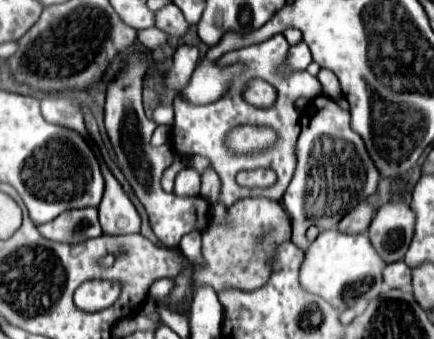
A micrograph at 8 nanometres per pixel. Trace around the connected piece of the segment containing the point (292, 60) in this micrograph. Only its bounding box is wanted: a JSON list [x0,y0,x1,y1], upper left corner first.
[288,41,312,73]

